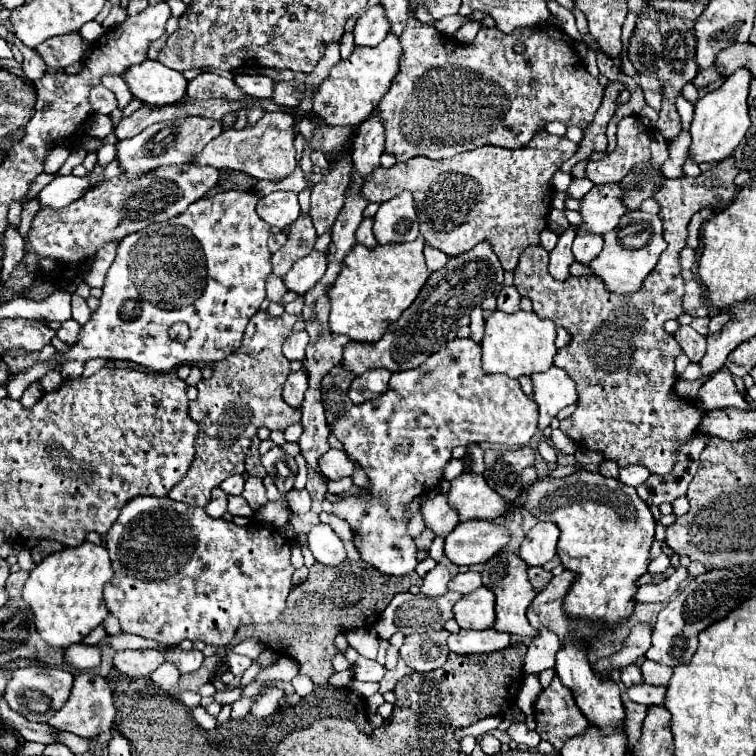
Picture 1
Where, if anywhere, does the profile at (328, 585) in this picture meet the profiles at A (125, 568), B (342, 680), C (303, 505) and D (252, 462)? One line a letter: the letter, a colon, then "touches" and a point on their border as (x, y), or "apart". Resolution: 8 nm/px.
A: touches (273, 620)
B: touches (330, 676)
C: apart
D: apart

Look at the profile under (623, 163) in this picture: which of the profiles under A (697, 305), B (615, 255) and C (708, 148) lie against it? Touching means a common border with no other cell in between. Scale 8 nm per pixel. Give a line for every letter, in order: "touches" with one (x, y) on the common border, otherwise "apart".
A: apart
B: apart
C: apart

